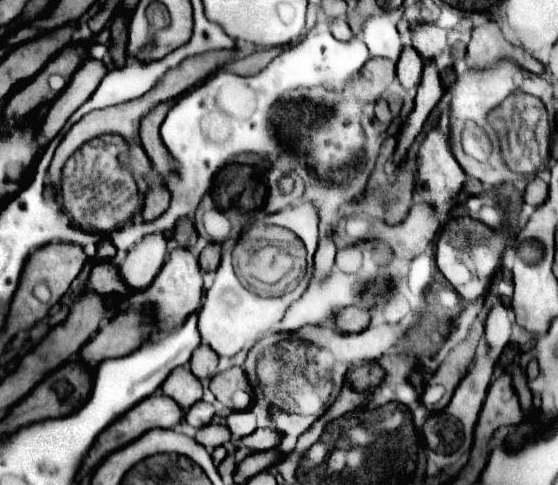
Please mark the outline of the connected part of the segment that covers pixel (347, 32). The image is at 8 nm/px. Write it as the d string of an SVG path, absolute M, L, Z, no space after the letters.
M343 18L333 21L330 29L337 40L349 40L351 38L351 28L347 26L347 22Z

